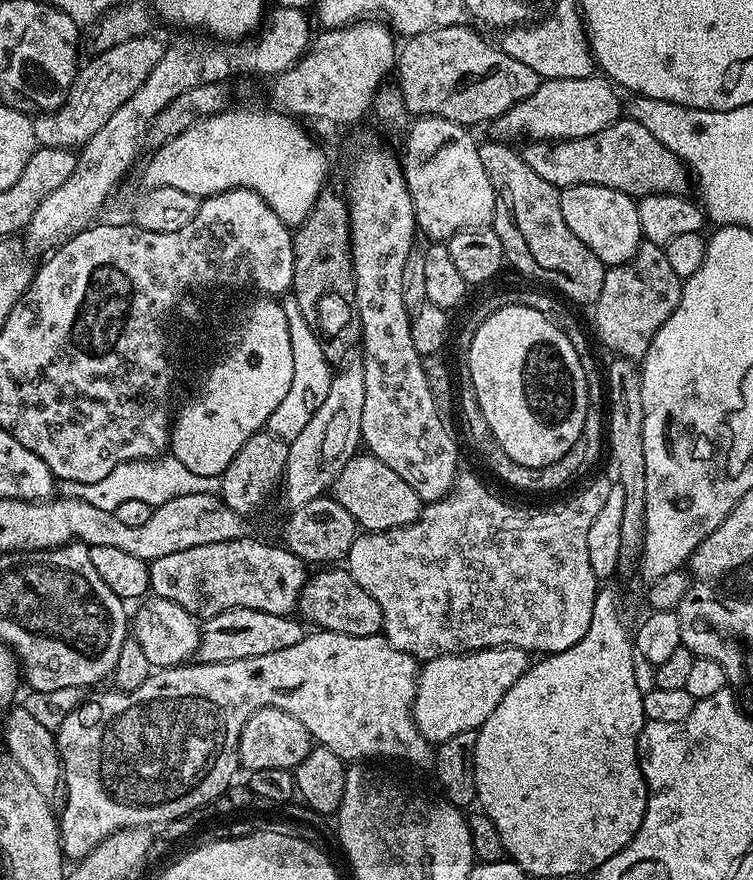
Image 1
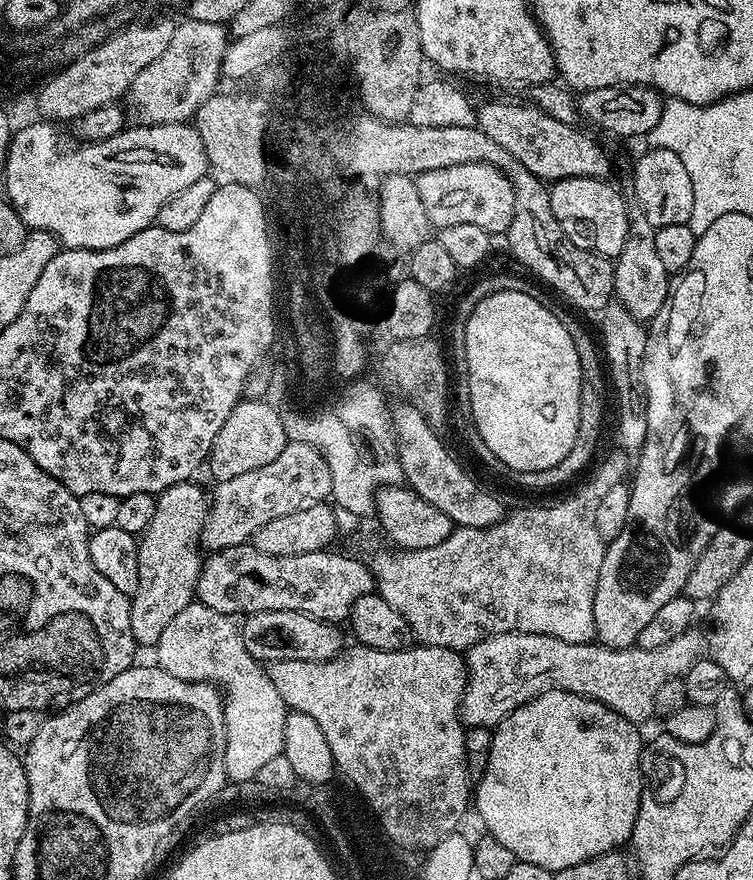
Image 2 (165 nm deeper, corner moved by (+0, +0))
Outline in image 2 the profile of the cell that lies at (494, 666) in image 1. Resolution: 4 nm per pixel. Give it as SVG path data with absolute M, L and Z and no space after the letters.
M696 626L689 628L686 634L678 634L678 638L674 638L674 642L666 642L666 646L658 646L655 650L642 650L635 646L630 648L605 648L604 645L599 642L571 644L570 642L562 642L562 638L543 636L542 634L526 634L525 632L507 632L506 634L494 634L490 638L482 638L482 642L471 644L466 650L468 685L464 687L464 697L460 703L460 718L468 728L495 729L496 725L502 722L502 718L506 718L514 710L518 710L518 706L530 702L538 694L546 694L546 690L566 690L570 694L578 694L579 696L590 698L591 700L601 700L606 706L610 706L612 710L618 714L622 714L631 724L637 726L643 725L643 720L653 719L654 694L658 694L658 689L662 687L662 682L681 679L686 674L686 670L690 670L690 666L694 666L694 662L698 662L705 655L706 636L703 631L700 633L698 628L699 627Z

